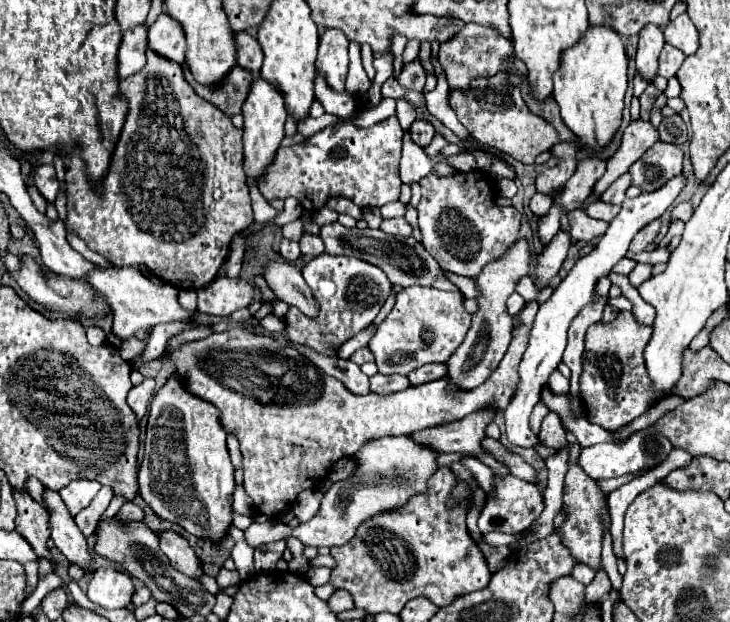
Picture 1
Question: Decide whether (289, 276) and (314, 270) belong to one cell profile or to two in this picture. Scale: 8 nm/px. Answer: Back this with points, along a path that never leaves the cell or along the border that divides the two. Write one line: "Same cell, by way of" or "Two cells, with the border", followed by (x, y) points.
Two cells, with the border (291, 307), (297, 308), (308, 318), (317, 318), (320, 311), (319, 302), (314, 298), (310, 286), (306, 284), (301, 269)

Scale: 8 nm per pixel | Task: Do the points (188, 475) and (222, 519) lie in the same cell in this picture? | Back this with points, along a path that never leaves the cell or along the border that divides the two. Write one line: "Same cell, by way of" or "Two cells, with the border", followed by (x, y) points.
Same cell, by way of (194, 494), (209, 503)

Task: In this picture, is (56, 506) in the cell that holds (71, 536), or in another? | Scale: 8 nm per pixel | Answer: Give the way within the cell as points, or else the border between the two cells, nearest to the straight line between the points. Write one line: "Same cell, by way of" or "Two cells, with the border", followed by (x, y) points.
Same cell, by way of (63, 521)

